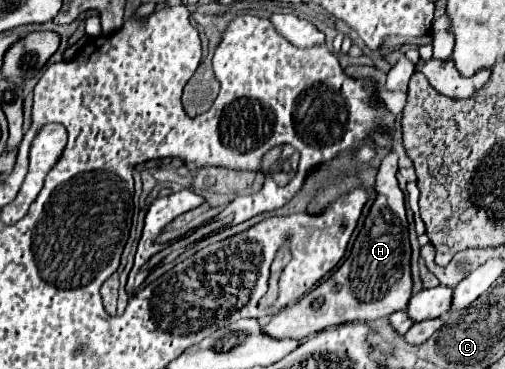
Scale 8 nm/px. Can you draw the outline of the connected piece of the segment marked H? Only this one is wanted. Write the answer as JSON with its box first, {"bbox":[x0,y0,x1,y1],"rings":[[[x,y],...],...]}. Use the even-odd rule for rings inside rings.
{"bbox":[265,129,413,339],"rings":[[[377,129],[373,133],[373,143],[387,149],[387,155],[381,161],[377,173],[377,201],[371,207],[371,213],[361,229],[349,259],[315,291],[307,293],[295,305],[281,309],[265,327],[265,335],[273,339],[303,339],[311,333],[319,333],[331,325],[341,325],[349,321],[375,321],[387,317],[395,311],[407,309],[407,303],[413,293],[411,279],[411,245],[407,233],[405,217],[405,197],[397,183],[397,153],[393,151],[391,133]]]}

